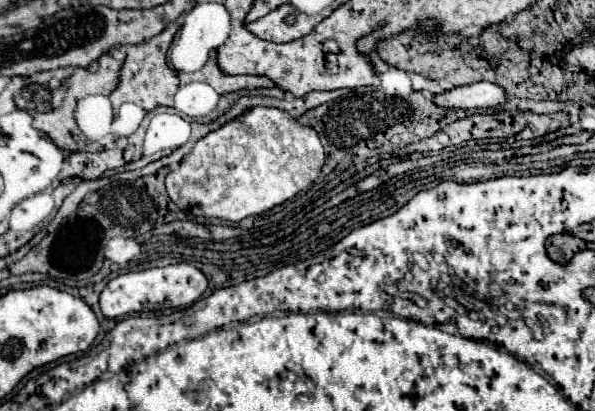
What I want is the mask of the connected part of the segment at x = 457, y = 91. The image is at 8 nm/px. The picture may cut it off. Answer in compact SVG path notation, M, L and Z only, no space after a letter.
M475 82L469 86L457 86L445 94L437 96L439 106L443 108L501 108L507 102L505 90L491 82Z

